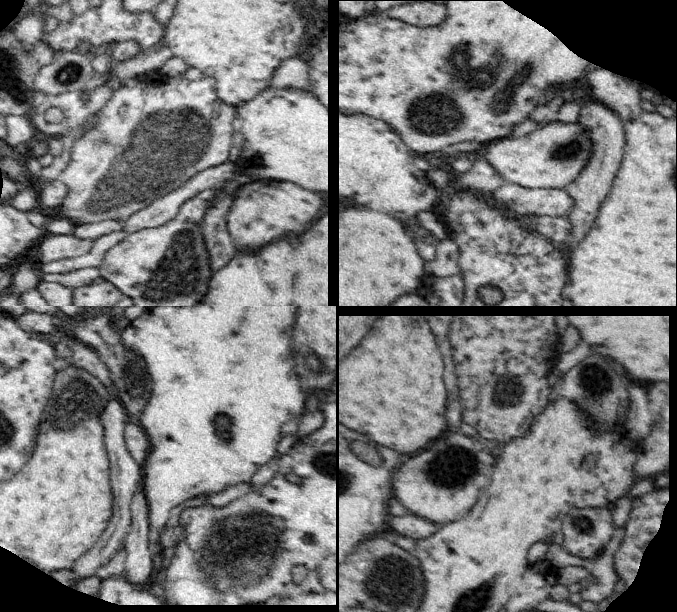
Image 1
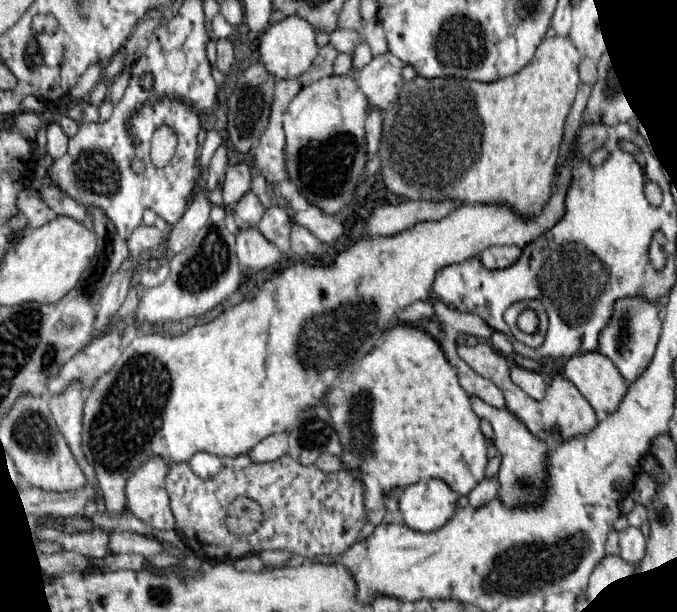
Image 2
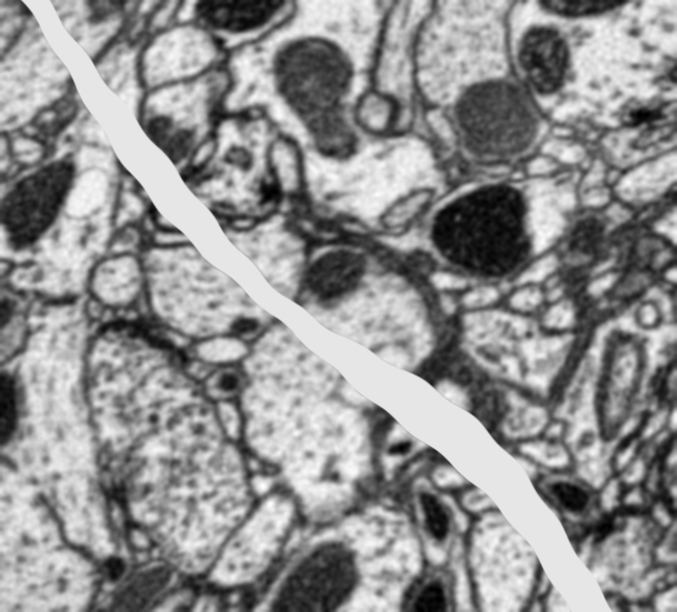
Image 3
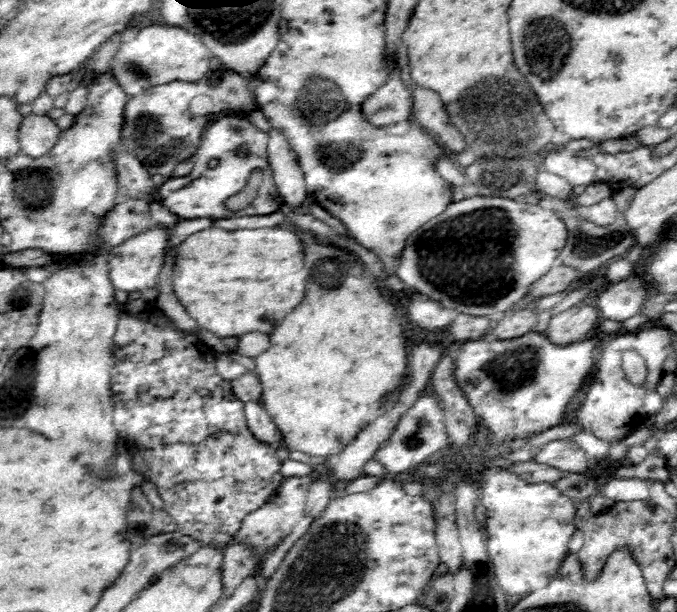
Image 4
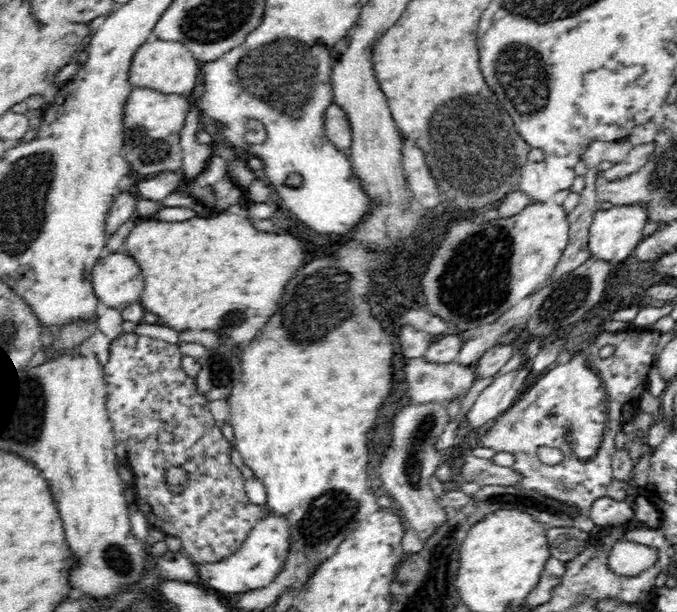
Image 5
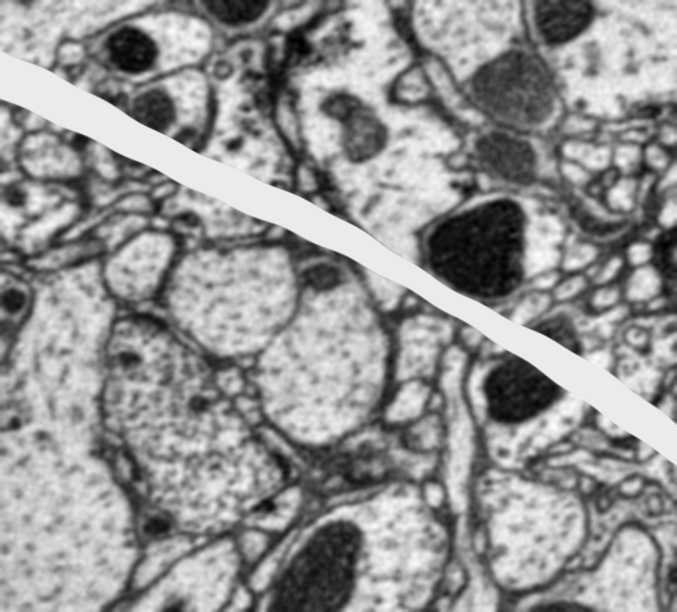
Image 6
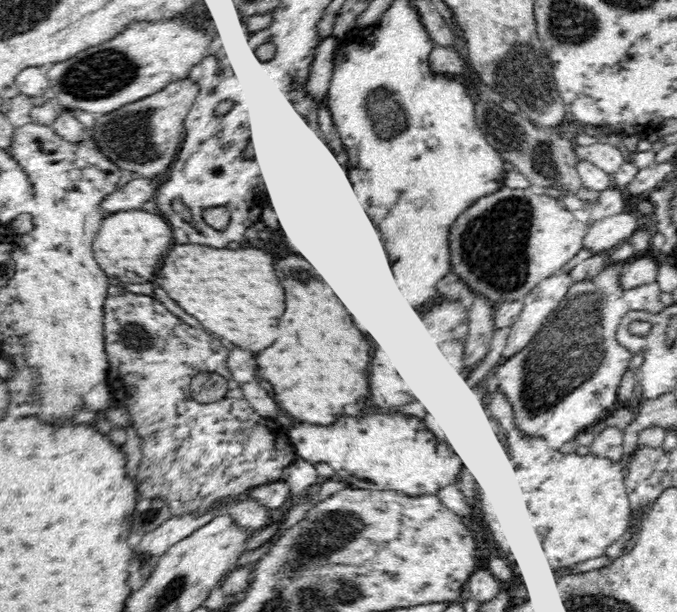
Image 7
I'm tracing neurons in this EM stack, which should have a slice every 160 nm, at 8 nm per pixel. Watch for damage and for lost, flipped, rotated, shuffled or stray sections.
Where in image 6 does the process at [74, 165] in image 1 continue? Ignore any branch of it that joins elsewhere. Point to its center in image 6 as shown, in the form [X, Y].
[538, 395]

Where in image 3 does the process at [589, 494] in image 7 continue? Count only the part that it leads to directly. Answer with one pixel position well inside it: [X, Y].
[506, 559]

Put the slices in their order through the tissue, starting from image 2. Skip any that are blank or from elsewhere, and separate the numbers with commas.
2, 5, 3, 4, 6, 7, 1

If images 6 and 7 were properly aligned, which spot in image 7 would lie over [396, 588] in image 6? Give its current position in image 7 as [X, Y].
[408, 583]

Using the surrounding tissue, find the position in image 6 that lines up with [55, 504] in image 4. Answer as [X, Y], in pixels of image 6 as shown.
[49, 515]

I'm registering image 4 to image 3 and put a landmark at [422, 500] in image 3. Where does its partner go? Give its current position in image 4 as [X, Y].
[426, 489]

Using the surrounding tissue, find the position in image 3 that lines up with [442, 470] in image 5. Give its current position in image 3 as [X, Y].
[442, 471]

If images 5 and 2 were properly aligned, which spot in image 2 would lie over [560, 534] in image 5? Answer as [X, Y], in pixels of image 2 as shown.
[62, 187]

